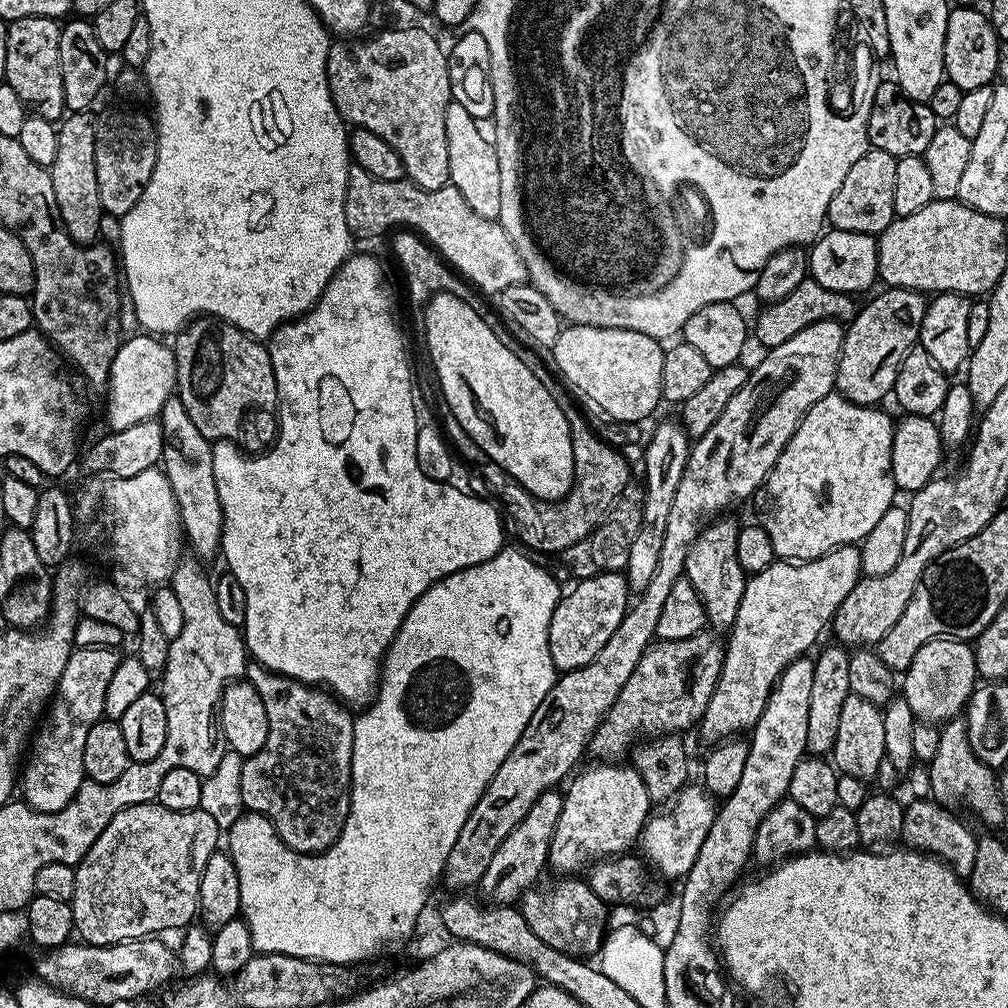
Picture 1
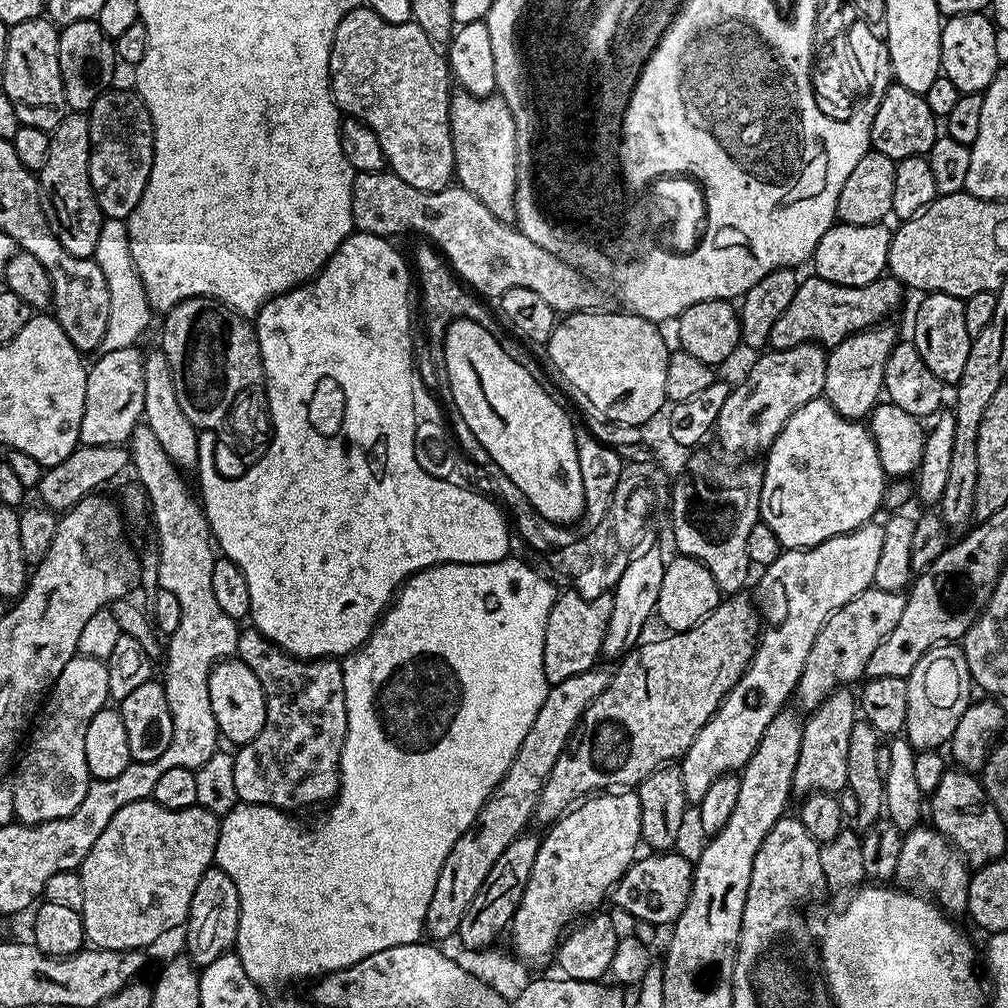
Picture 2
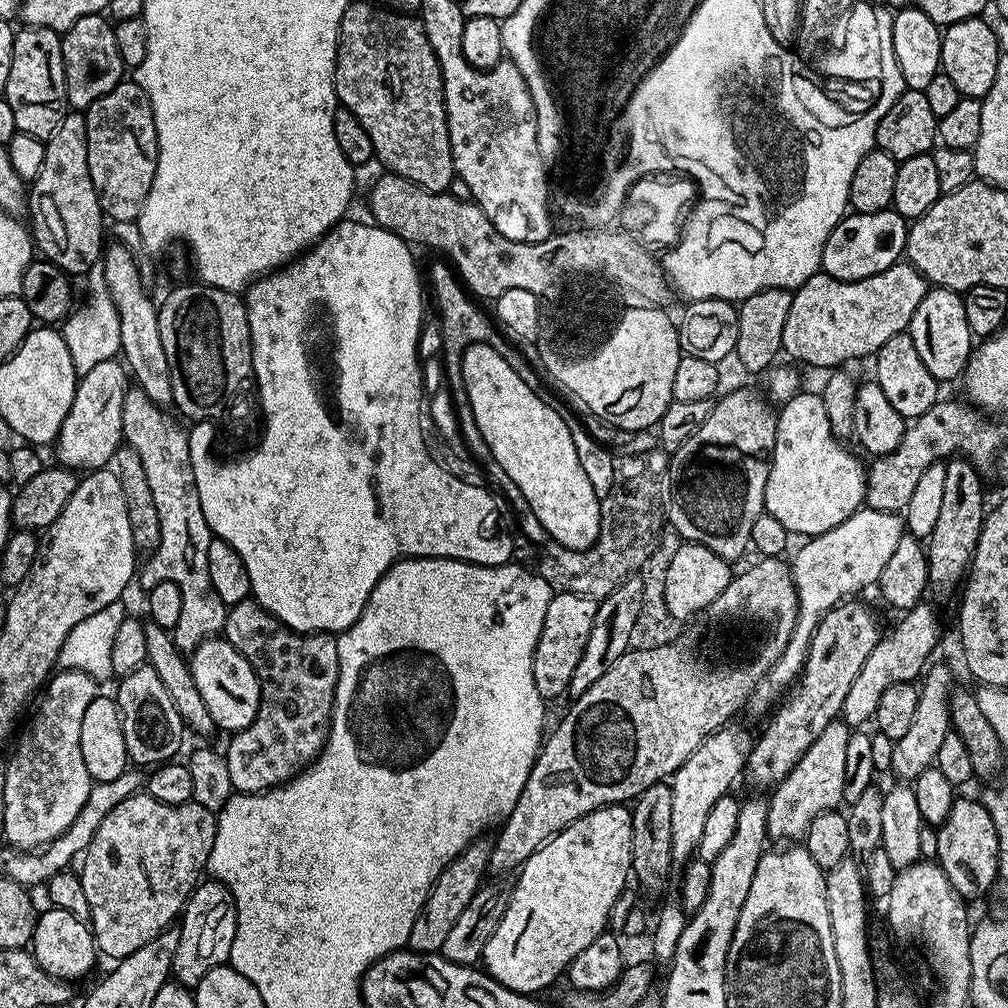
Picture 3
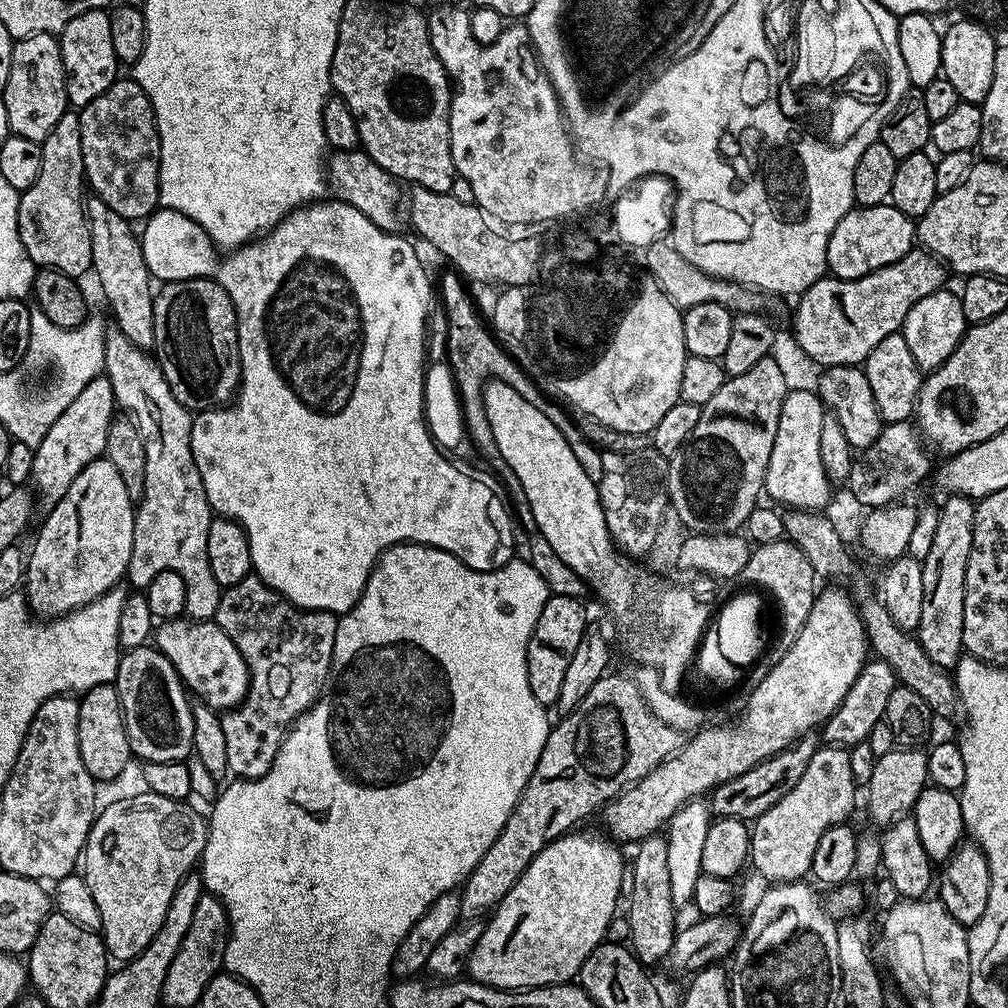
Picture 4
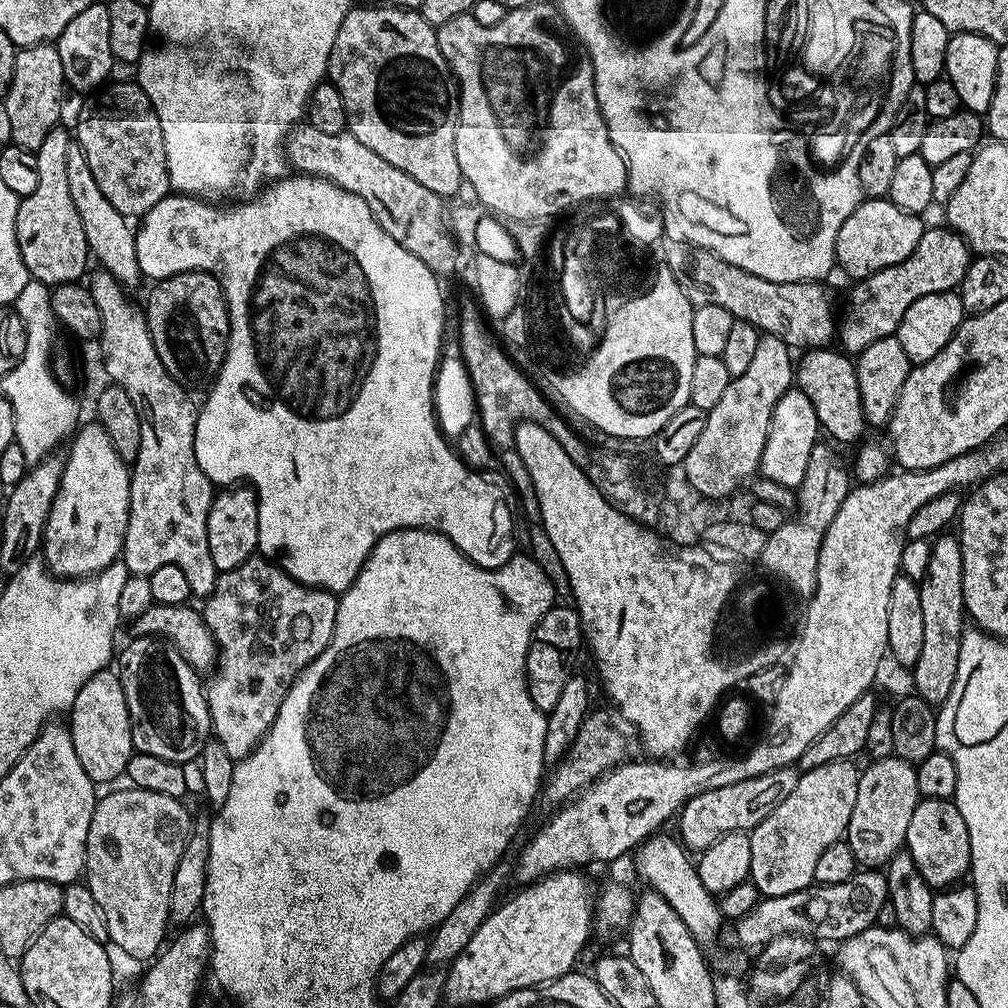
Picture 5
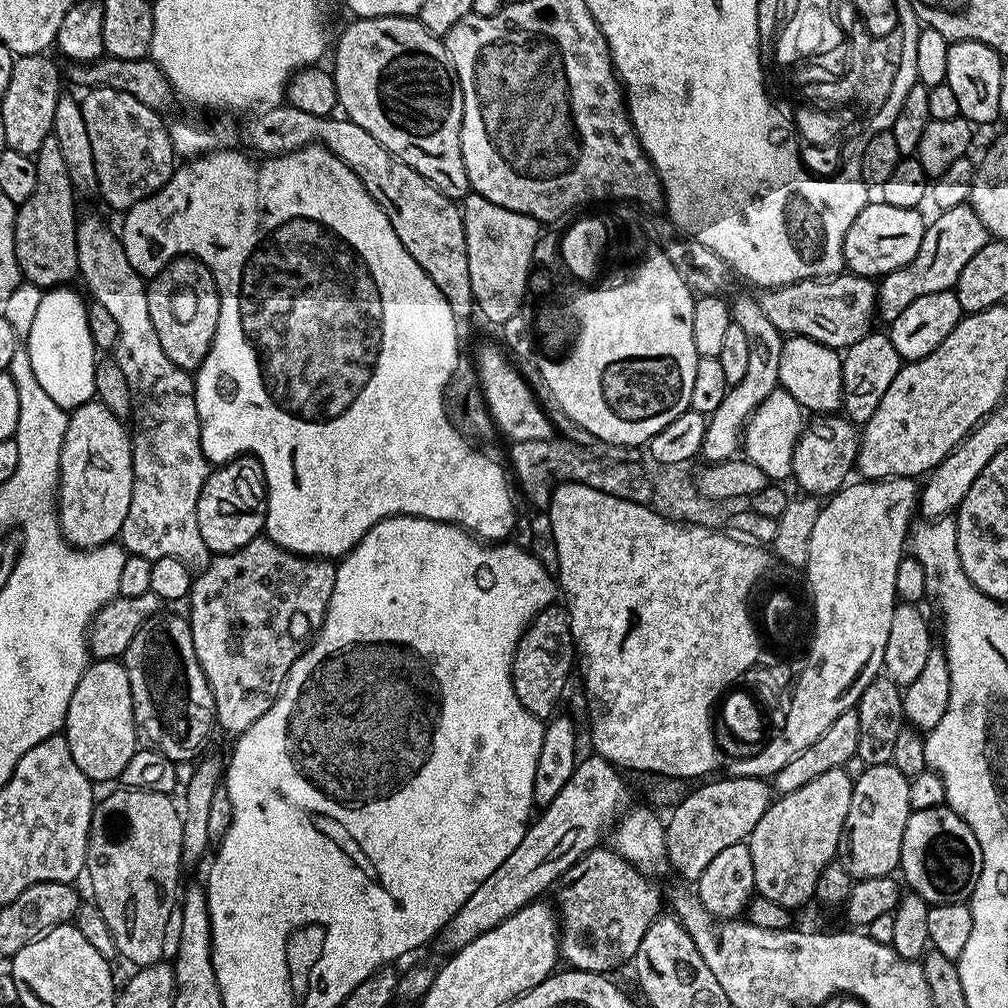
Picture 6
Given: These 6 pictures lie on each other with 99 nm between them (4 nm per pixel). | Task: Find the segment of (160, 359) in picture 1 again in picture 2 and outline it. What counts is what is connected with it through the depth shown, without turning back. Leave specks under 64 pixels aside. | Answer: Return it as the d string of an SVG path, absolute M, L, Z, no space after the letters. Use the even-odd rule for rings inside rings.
M133 346L126 350L110 350L109 352L100 352L95 357L96 361L91 361L88 377L86 378L86 410L82 410L82 426L80 427L80 444L89 444L90 446L114 446L115 444L124 446L132 439L132 431L136 425L141 423L144 414L144 399L146 398L146 382L144 381L144 358L139 347Z

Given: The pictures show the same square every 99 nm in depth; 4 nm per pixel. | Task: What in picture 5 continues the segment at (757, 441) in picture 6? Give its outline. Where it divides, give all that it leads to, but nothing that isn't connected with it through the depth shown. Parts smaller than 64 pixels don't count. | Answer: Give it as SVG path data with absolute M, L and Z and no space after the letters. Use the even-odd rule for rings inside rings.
M795 386L789 388L774 406L774 412L770 418L759 466L763 479L773 480L787 488L796 489L806 474L810 454L818 442L819 436L816 435L821 435L821 432L820 423L814 414L814 406L810 406L810 398L806 398L806 394L802 394Z

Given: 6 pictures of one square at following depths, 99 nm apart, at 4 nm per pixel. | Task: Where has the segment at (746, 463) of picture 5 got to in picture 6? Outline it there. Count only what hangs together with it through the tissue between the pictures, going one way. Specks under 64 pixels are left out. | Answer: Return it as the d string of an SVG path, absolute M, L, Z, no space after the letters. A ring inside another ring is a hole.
M755 295L740 296L736 301L733 299L730 307L732 322L742 326L742 331L746 334L750 358L742 382L731 385L726 398L722 398L722 406L718 406L718 410L714 410L711 416L707 417L708 425L700 447L700 456L708 462L731 460L741 451L744 423L747 422L750 413L764 401L766 394L775 390L780 382L778 361L782 358L785 337L770 323L770 318L762 314L762 306Z

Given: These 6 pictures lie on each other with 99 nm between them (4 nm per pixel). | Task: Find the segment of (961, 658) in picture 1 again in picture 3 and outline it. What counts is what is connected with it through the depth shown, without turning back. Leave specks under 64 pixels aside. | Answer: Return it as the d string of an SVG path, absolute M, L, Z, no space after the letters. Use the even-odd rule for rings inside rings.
M934 664L923 673L922 679L919 681L918 710L914 713L914 722L911 724L910 730L906 730L906 734L902 734L902 738L895 740L892 745L894 758L890 772L891 775L896 775L896 778L904 782L915 781L916 777L921 776L926 769L935 765L938 750L950 731L948 697L954 691L952 672L944 664Z

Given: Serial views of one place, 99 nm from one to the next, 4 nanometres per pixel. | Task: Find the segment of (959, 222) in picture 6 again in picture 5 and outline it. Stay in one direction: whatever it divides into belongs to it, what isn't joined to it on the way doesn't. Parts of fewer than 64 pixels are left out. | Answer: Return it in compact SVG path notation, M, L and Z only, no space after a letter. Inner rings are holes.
M925 227L922 238L918 238L918 246L914 246L914 250L902 262L851 285L852 297L845 302L844 313L838 316L839 347L845 353L858 354L866 350L870 342L896 335L896 327L902 322L906 310L910 310L918 298L959 289L973 259L967 242L951 228Z

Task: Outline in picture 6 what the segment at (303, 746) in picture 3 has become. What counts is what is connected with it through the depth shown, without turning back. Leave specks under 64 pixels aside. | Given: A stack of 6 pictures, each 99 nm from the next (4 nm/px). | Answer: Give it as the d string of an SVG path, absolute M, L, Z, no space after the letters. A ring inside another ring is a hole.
M264 534L246 542L246 546L242 546L242 550L234 550L230 554L222 554L221 556L213 555L207 566L193 579L192 590L186 597L186 605L188 604L186 619L194 638L194 654L198 654L198 662L206 674L206 682L210 686L212 697L216 703L216 724L219 727L222 726L226 731L233 732L233 734L245 732L247 728L254 726L254 722L258 722L258 718L262 718L262 714L266 714L266 710L270 710L270 706L274 706L278 694L284 689L284 683L290 674L290 666L294 666L294 662L298 662L298 658L315 640L316 634L322 626L328 603L334 594L335 581L336 564L331 559L300 556L296 552L278 546Z

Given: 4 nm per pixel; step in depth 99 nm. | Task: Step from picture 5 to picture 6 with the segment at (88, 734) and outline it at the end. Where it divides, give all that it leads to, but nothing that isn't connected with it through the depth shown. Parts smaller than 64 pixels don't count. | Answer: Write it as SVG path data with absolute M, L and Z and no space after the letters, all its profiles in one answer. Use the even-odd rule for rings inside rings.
M119 659L96 660L89 663L78 686L74 686L74 698L70 698L70 706L66 710L62 734L68 740L70 754L74 754L74 762L78 762L78 770L82 770L82 774L86 774L88 780L115 781L122 774L122 770L126 770L126 762L130 762L130 758L138 750L138 737L130 694L130 678Z

